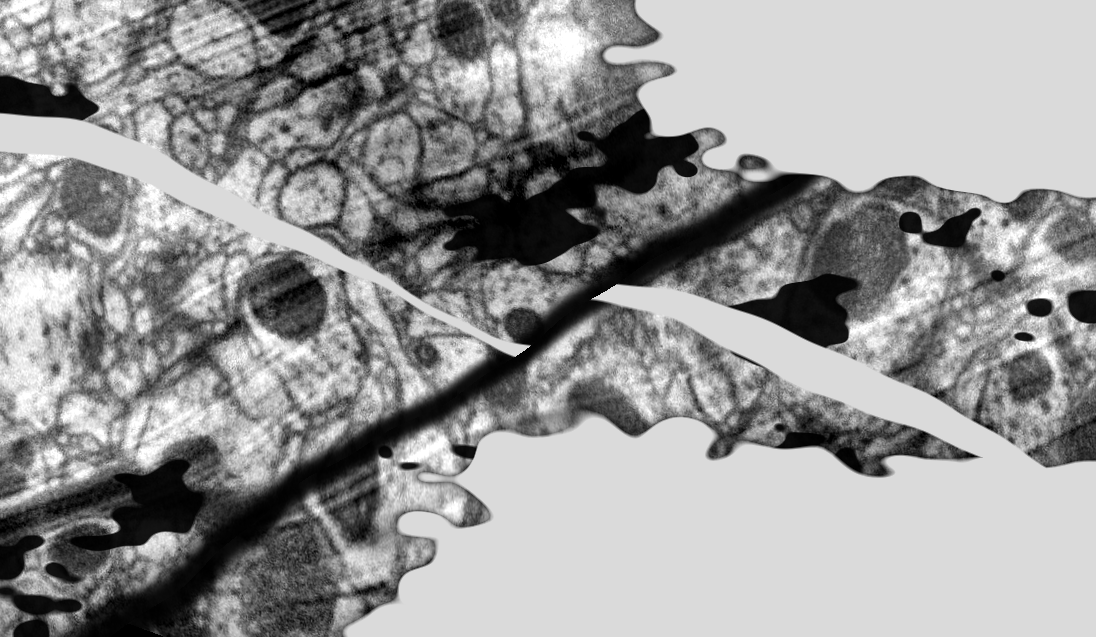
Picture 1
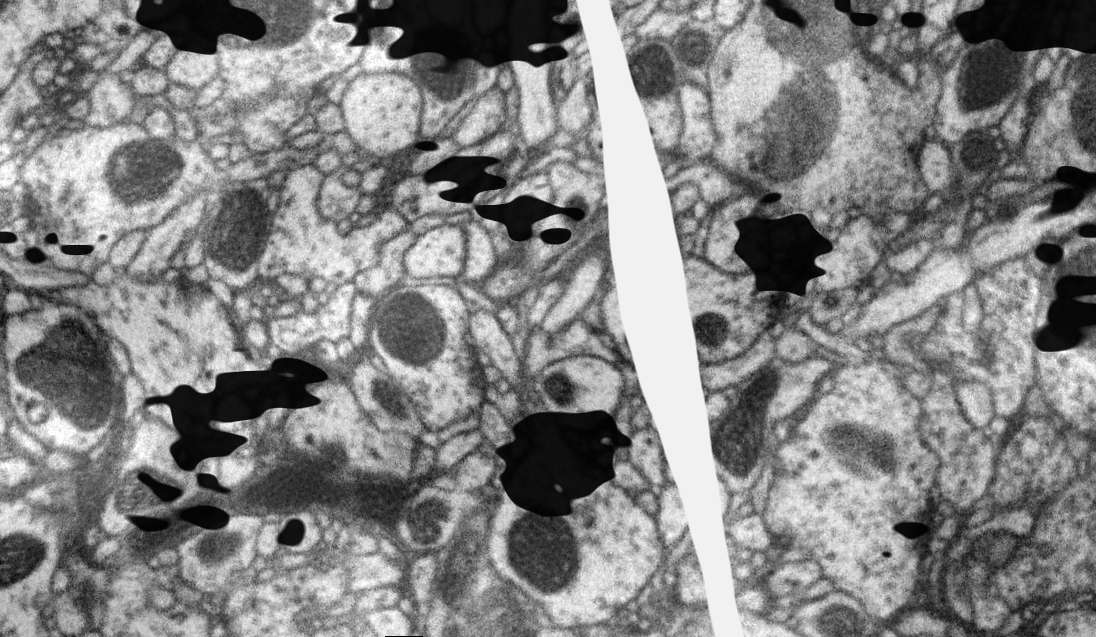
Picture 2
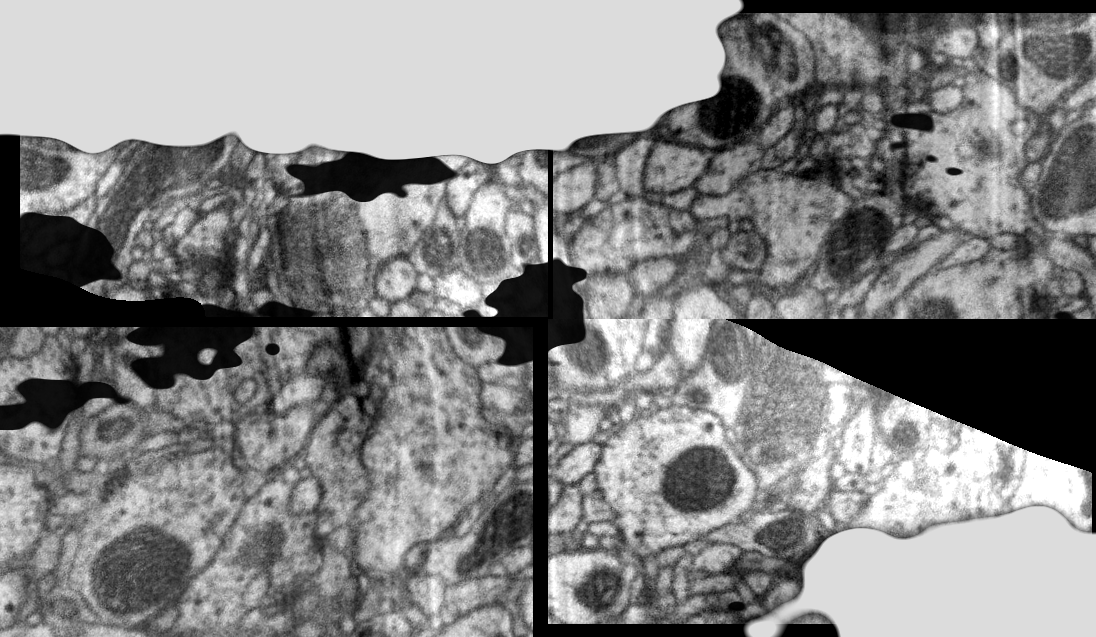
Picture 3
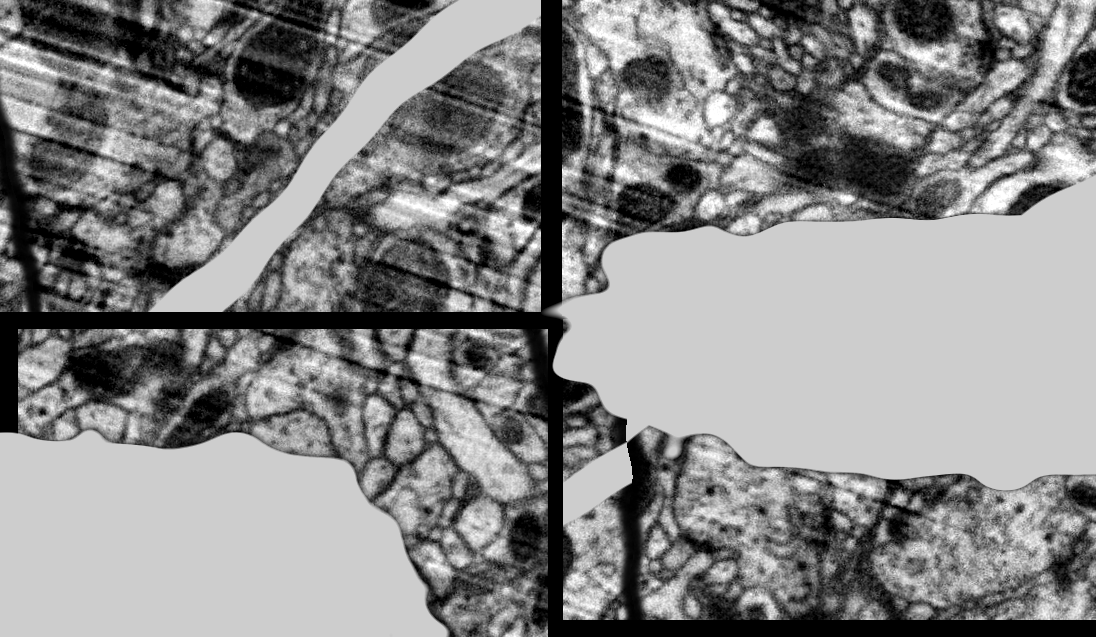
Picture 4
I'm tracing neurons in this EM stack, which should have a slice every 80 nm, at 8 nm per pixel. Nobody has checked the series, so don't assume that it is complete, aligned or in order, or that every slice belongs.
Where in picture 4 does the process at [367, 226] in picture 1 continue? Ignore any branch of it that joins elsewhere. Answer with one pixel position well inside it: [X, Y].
[441, 575]

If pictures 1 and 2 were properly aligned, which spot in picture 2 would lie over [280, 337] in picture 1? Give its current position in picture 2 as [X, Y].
[404, 365]

